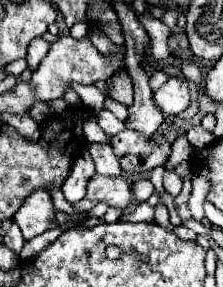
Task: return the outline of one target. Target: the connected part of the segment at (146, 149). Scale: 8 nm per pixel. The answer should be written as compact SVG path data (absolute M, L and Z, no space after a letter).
M166 124L162 132L158 132L154 138L144 140L134 130L124 130L110 138L110 144L114 148L114 154L120 160L120 168L128 174L136 172L150 172L156 166L162 166L162 162L168 160L172 142L178 132L184 132L184 128L176 124Z

